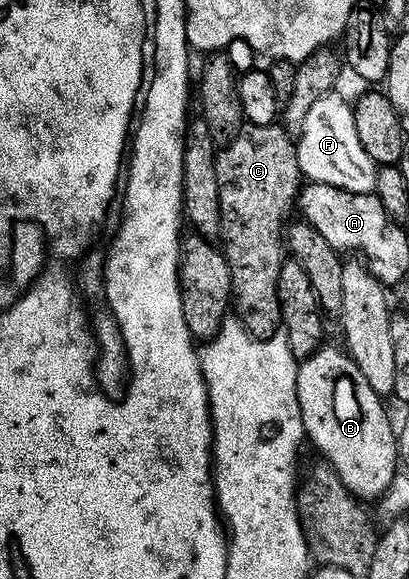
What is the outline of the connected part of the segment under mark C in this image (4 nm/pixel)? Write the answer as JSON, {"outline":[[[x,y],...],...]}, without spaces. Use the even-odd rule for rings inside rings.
{"outline":[[[245,121],[236,139],[215,152],[213,166],[217,201],[220,203],[220,247],[228,265],[234,265],[234,271],[229,273],[246,269],[246,261],[250,261],[250,269],[254,269],[258,261],[266,261],[266,257],[258,257],[258,253],[270,253],[270,265],[274,265],[274,261],[286,261],[285,227],[293,218],[292,211],[294,209],[295,212],[304,178],[299,167],[297,144],[283,124],[275,121],[268,125],[256,125]]]}

